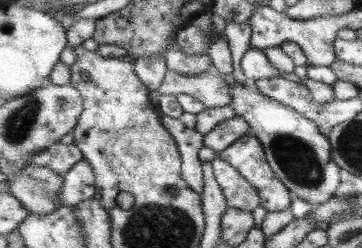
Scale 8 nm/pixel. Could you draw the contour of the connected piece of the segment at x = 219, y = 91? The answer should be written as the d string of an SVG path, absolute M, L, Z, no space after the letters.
M168 70L158 93L161 96L187 94L203 102L206 109L230 106L233 101L231 86L220 74L216 75L209 71L199 75L185 76Z

